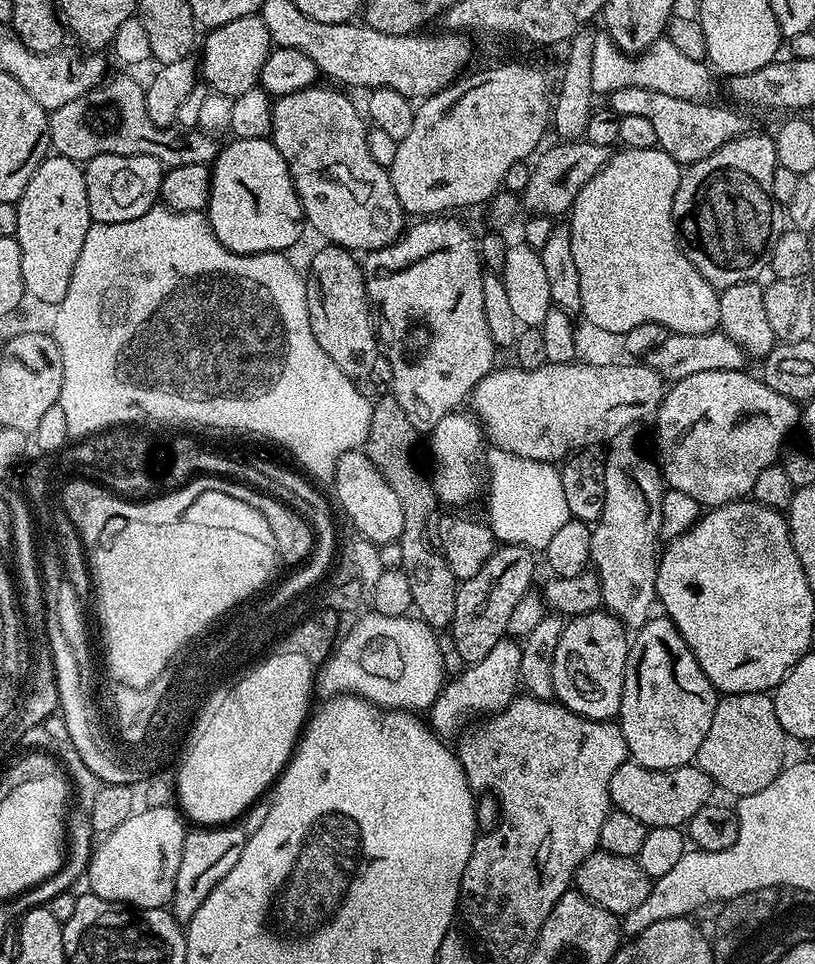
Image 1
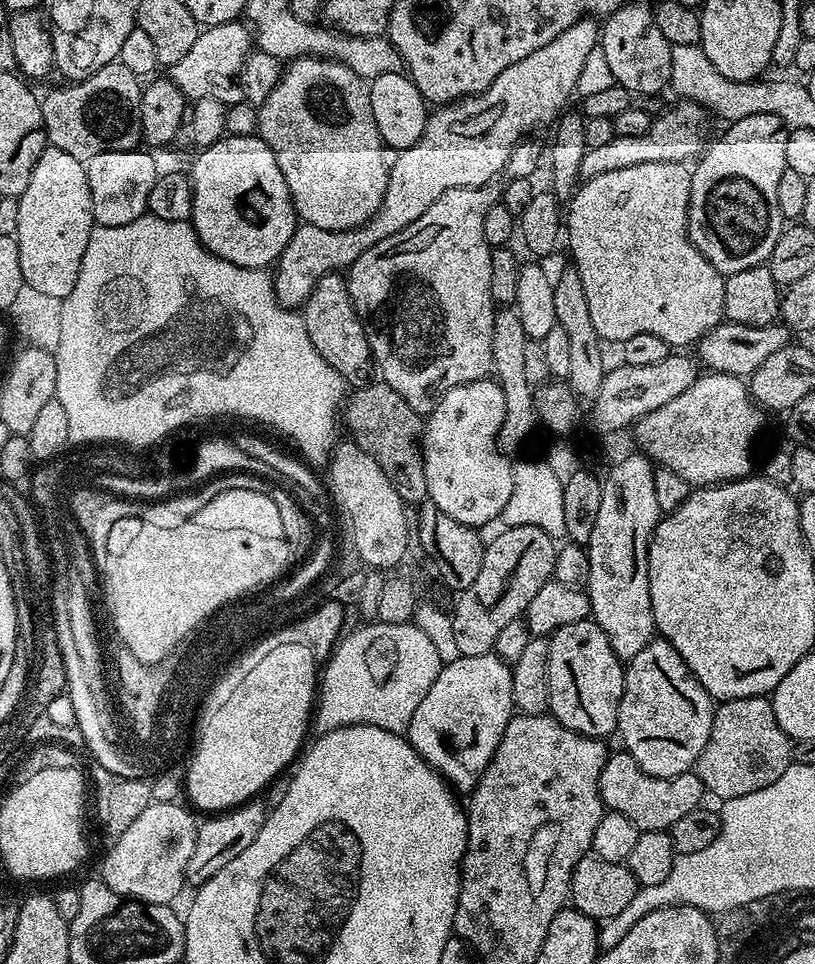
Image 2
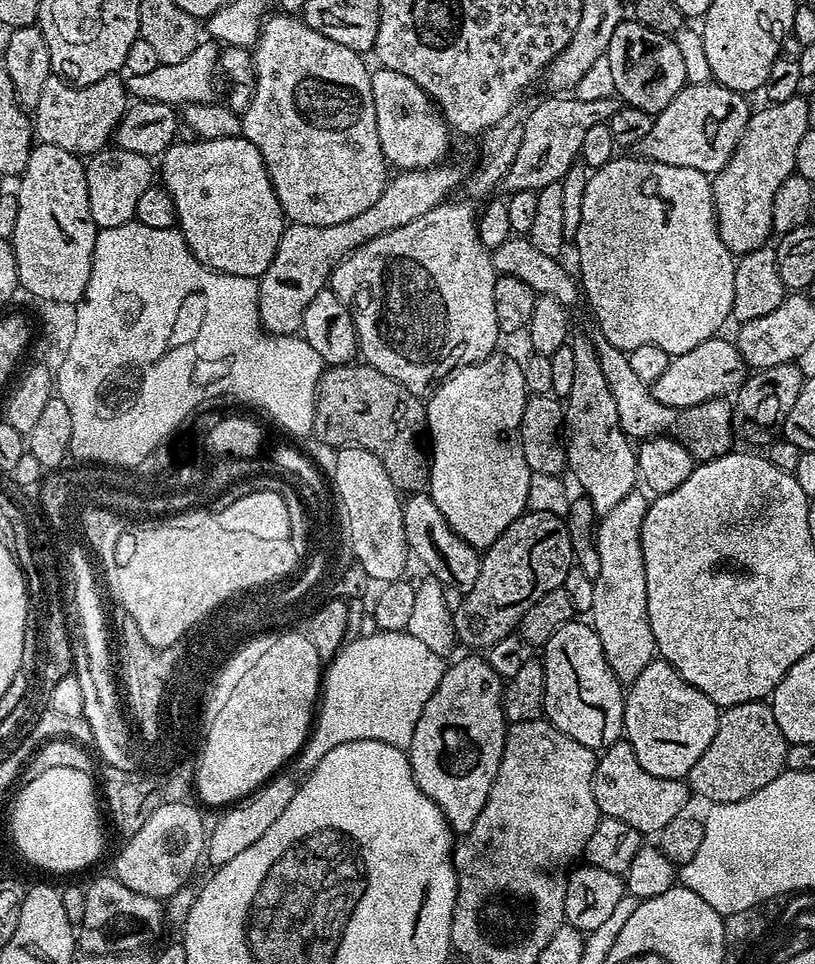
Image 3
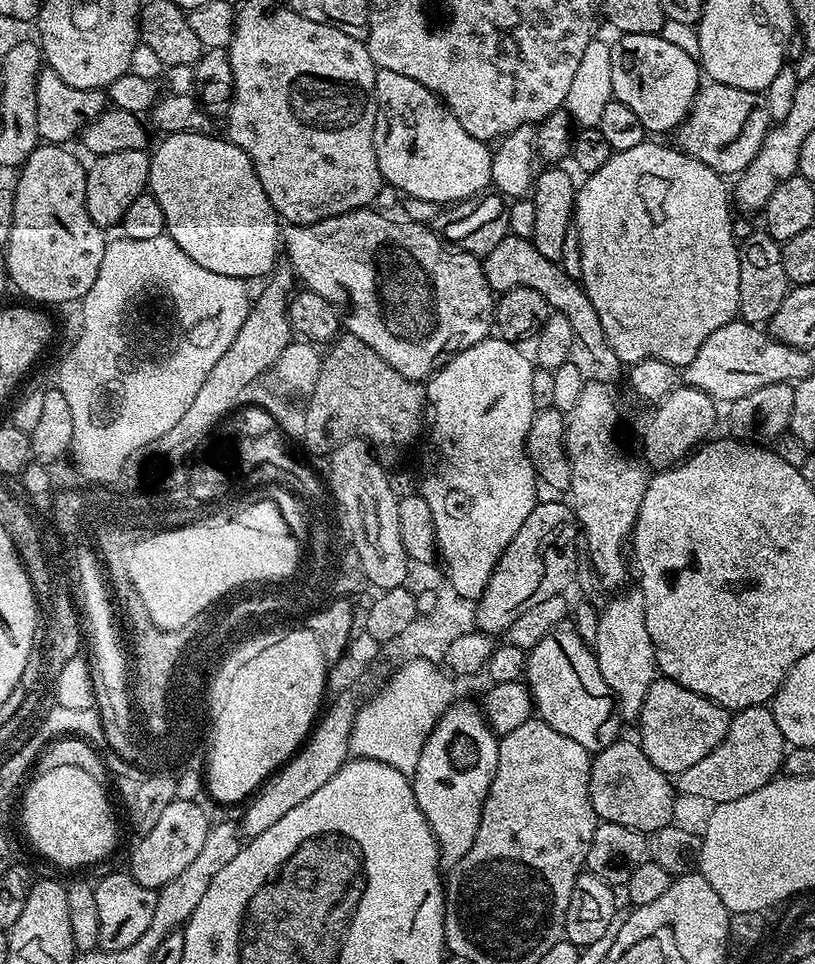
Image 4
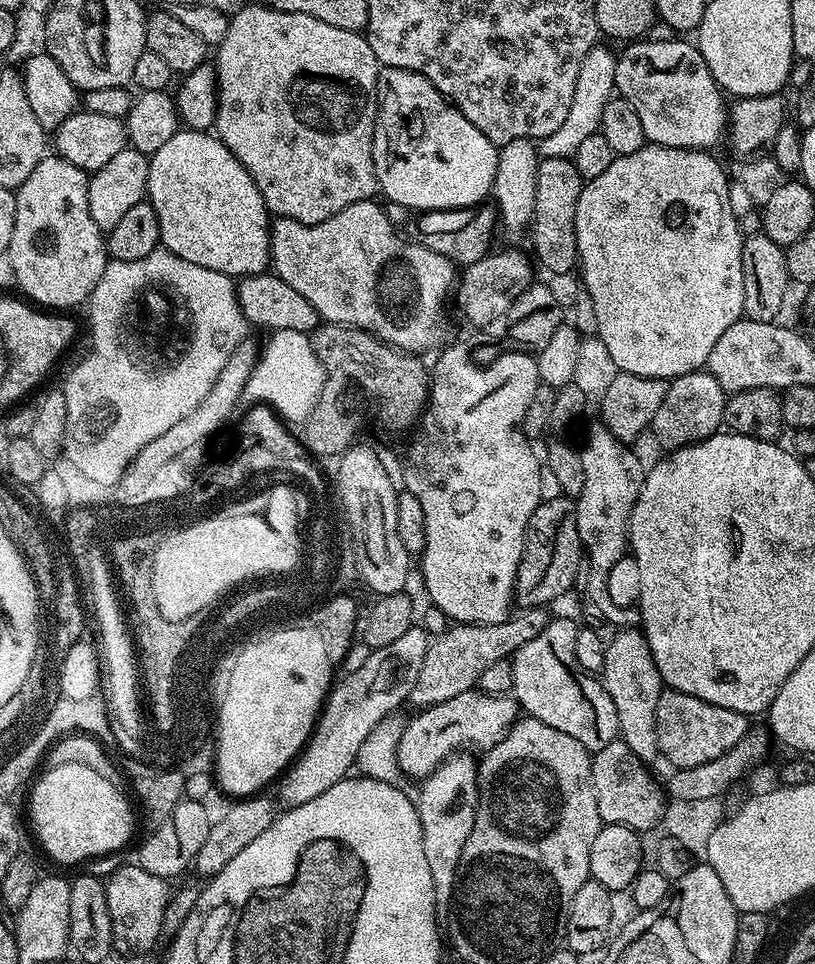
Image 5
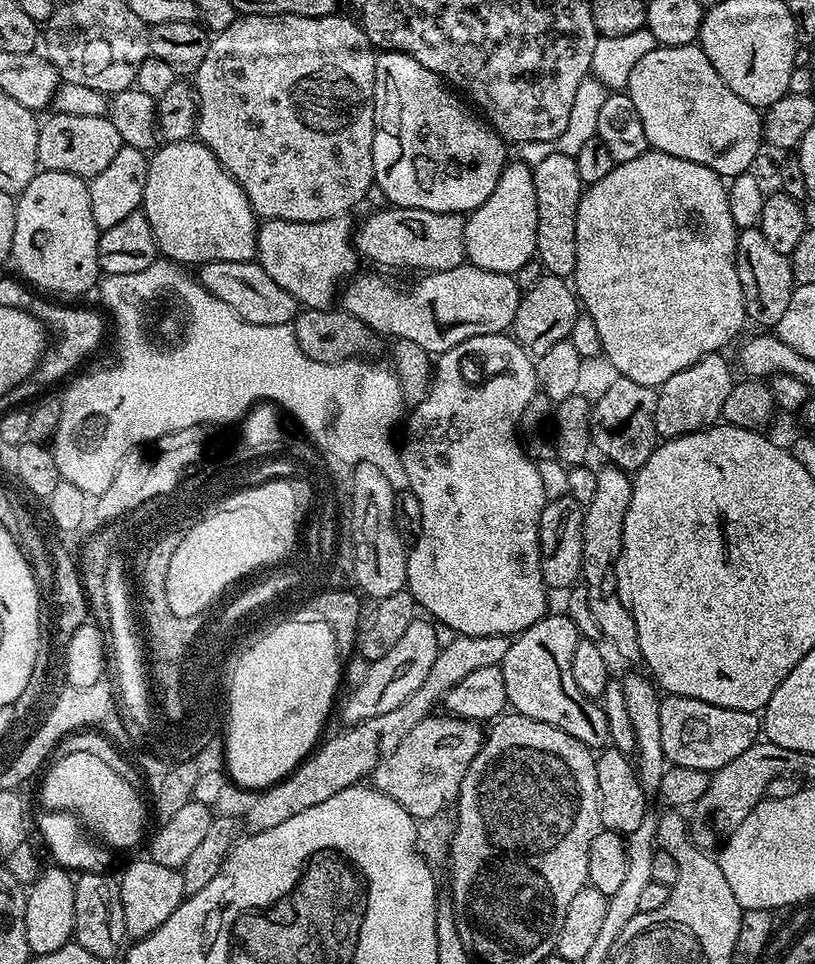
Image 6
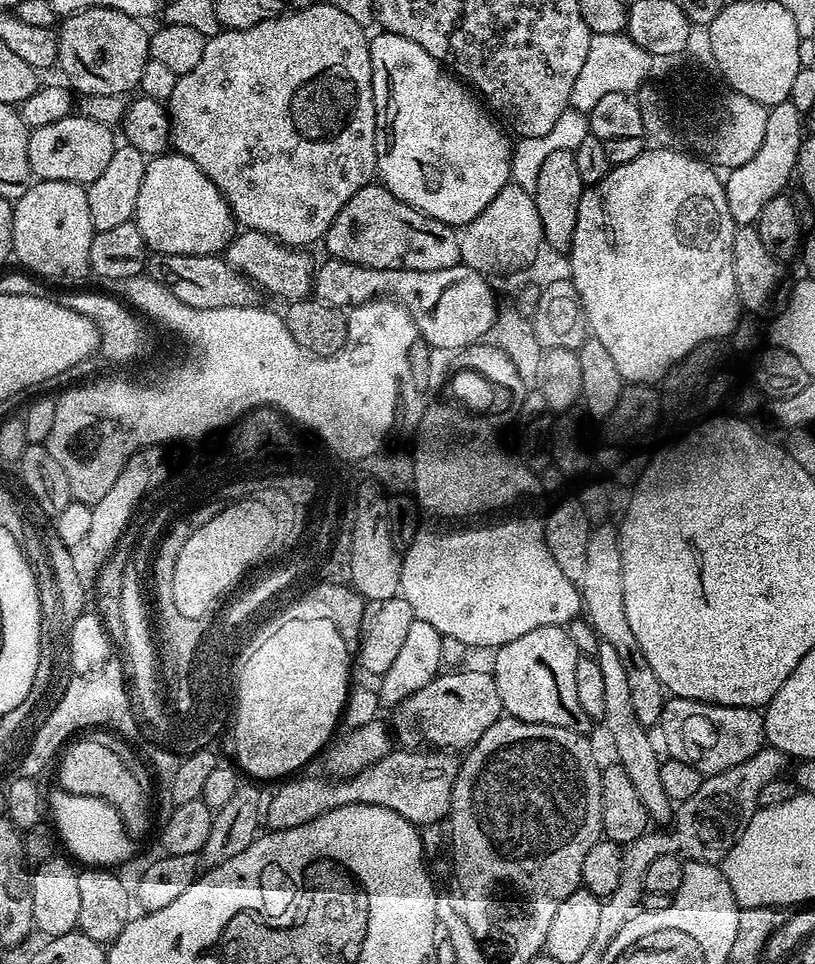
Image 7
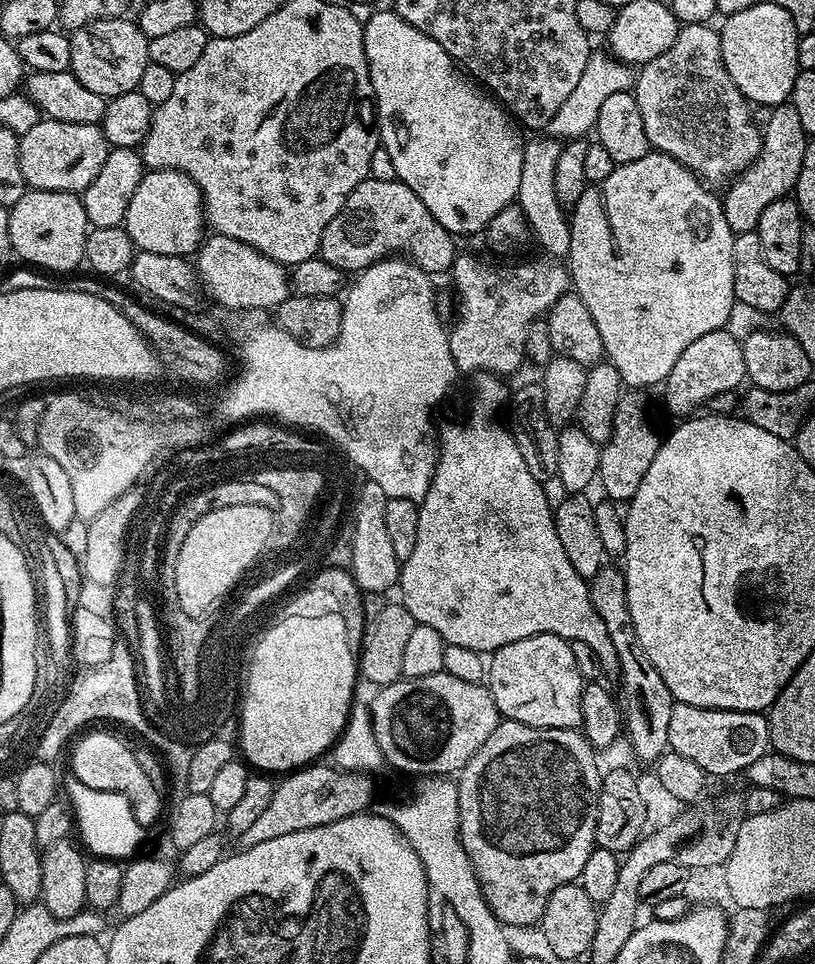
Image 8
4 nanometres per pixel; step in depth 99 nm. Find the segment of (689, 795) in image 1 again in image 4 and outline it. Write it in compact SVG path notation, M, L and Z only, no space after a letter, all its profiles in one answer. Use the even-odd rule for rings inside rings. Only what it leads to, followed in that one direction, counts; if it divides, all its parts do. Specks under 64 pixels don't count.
M617 738L610 746L595 753L591 757L592 769L590 770L590 802L597 817L606 824L621 824L627 828L633 828L636 832L651 834L662 826L673 823L672 811L676 808L678 793L670 779L669 773L658 770L650 758L641 750L635 739L624 740Z

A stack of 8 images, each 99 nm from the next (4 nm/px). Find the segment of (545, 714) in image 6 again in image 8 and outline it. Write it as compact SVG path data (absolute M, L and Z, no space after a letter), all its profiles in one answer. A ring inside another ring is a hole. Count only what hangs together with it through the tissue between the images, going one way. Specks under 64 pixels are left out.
M543 632L530 638L522 638L518 642L510 642L510 646L502 646L491 653L486 664L486 687L492 693L501 717L517 720L526 726L579 729L582 722L580 699L585 683L578 674L578 666L574 666L571 643L558 638L553 632Z

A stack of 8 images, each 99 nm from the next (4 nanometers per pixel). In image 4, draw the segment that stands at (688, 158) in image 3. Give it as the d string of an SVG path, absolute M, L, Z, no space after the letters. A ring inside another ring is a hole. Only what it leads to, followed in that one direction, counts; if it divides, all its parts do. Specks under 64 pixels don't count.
M708 82L697 92L692 107L688 109L688 116L675 129L674 144L686 155L698 158L698 162L706 162L710 170L732 178L745 172L750 162L754 162L773 124L770 106L766 106L763 92L738 90L738 86Z

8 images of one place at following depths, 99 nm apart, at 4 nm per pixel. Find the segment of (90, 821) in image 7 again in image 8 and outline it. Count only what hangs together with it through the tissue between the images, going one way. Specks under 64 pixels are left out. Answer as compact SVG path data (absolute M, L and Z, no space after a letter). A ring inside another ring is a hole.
M73 775L63 781L62 790L63 793L66 792L65 797L73 811L77 835L80 834L83 847L91 855L101 859L123 860L122 858L129 859L136 854L134 852L143 842L146 830L134 817L133 807L122 794L91 789Z

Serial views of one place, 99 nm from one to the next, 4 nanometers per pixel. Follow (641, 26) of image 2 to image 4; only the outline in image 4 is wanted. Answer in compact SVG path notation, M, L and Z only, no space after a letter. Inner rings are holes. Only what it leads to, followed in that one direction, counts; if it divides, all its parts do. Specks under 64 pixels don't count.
M660 34L621 35L619 39L611 45L613 97L626 102L638 114L645 133L671 133L688 116L688 109L702 87L702 69L697 57L678 50L674 42L666 42Z

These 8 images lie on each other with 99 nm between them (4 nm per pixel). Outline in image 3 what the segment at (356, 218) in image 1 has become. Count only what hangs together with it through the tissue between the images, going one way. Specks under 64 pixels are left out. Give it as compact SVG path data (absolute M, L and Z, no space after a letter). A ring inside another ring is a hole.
M296 14L269 15L260 29L260 37L256 39L256 46L252 52L252 64L256 67L256 89L254 98L250 98L250 106L241 115L240 131L245 140L250 141L262 154L262 162L268 171L270 182L274 186L274 194L282 206L285 217L293 224L306 226L334 226L338 222L350 222L362 210L374 206L378 202L378 194L388 184L390 179L390 165L382 154L382 146L378 142L378 118L374 114L374 90L372 89L372 72L364 65L365 57L361 53L350 50L350 46L342 46L326 38L326 34L318 34L318 30L310 30L303 19Z

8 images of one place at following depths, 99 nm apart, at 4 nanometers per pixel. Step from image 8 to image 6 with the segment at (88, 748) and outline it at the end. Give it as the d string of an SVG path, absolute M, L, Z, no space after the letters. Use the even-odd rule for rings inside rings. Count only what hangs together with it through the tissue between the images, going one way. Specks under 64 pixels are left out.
M81 752L60 754L47 768L48 773L40 784L40 796L44 799L45 809L52 809L53 812L71 812L79 817L81 825L89 833L92 831L97 836L92 835L97 841L103 842L112 850L132 848L143 838L148 816L150 820L145 797L143 800L136 793L137 785L126 782L126 778L120 777L112 767L106 766L102 758Z

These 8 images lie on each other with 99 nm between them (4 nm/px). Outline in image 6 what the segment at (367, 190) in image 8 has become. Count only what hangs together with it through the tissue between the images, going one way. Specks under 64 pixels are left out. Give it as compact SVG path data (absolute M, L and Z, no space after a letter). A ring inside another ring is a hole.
M383 206L365 218L354 232L354 247L361 257L373 260L384 268L424 268L428 272L454 270L465 263L463 230L465 217L459 212L427 212L421 208Z

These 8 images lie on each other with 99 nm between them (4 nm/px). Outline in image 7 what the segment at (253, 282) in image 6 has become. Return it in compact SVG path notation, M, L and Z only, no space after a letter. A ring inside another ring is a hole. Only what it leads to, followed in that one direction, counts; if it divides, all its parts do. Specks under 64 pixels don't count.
M190 254L153 255L150 268L165 286L182 302L194 306L198 310L210 310L218 306L250 306L257 307L261 302L261 293L255 284L238 270L228 265L223 255L191 256Z

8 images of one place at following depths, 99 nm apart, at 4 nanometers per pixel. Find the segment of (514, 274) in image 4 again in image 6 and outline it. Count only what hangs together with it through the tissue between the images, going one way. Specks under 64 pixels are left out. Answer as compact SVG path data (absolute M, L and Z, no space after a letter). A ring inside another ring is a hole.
M469 262L454 266L454 270L421 275L424 277L409 288L399 288L384 276L362 272L343 285L338 296L339 307L362 321L373 333L418 342L429 354L450 350L458 346L458 342L466 342L466 338L507 333L522 295L515 275L480 269Z

